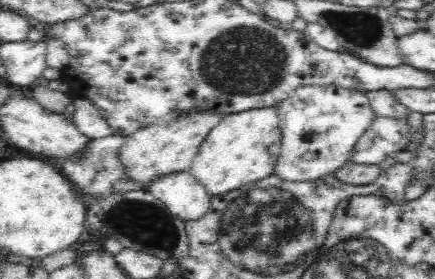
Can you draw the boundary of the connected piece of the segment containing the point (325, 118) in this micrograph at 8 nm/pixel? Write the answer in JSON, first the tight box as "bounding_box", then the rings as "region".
{"bounding_box":[274,85,376,181],"region":[[[301,85],[293,89],[289,97],[277,104],[279,129],[281,130],[281,153],[274,165],[274,174],[283,181],[317,181],[321,177],[333,175],[350,159],[357,140],[372,124],[376,116],[370,101],[357,89],[343,89],[336,85]]]}

